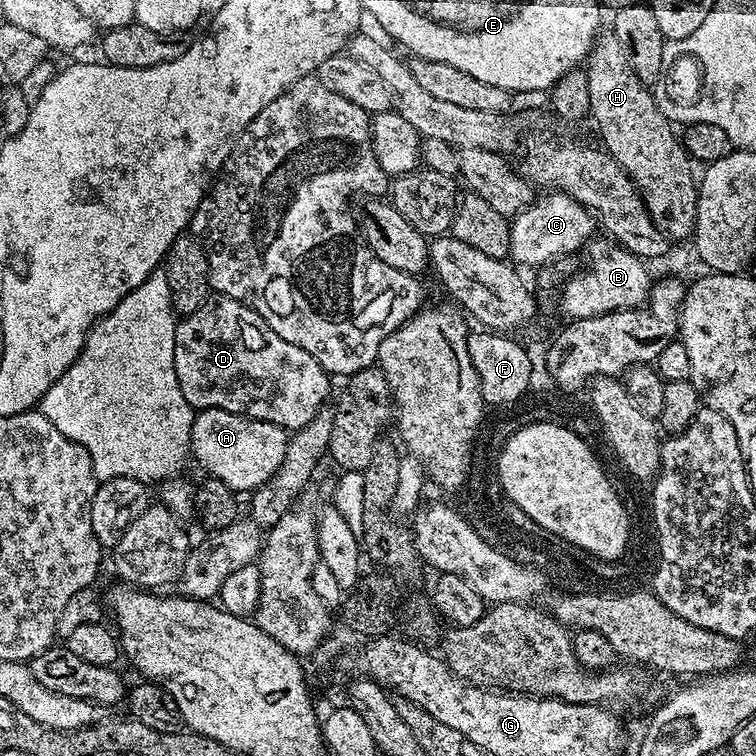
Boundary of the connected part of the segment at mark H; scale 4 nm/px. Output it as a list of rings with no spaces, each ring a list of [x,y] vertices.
[[[604,30],[597,35],[588,51],[586,73],[590,120],[600,131],[599,143],[636,184],[655,229],[672,242],[687,236],[689,239],[696,231],[696,203],[700,193],[697,173],[692,173],[693,161],[675,132],[673,121],[658,110],[653,89],[634,74],[626,46],[622,46],[616,32]]]

